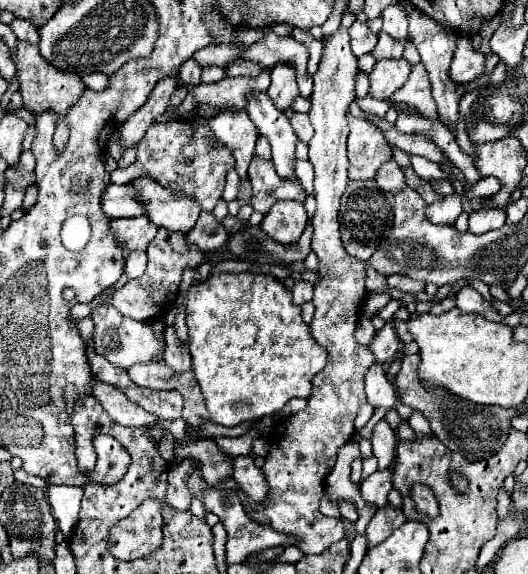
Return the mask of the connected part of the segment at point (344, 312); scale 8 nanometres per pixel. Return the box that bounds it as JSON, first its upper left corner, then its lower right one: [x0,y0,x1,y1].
[248,28,374,554]

